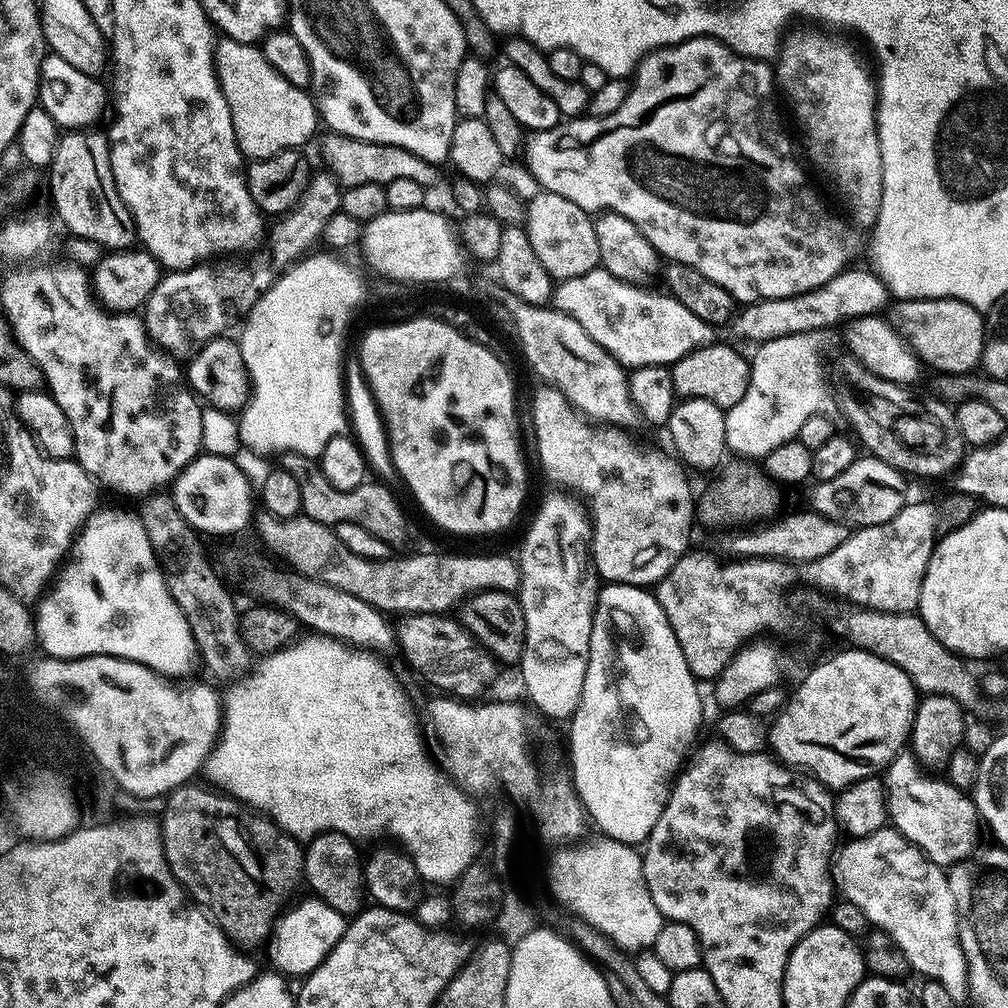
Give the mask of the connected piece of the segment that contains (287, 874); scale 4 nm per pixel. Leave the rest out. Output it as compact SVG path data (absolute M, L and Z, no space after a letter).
M189 782L172 790L163 801L164 857L188 895L211 915L233 944L253 950L271 937L276 921L293 899L291 896L299 890L300 884L302 888L304 848L301 841L284 832L267 816L241 804L226 792L196 783Z

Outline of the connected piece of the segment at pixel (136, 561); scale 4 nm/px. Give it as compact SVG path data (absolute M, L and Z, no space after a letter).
M103 508L93 512L76 533L71 549L54 577L56 588L49 587L35 601L34 636L38 648L40 644L39 651L63 660L117 656L138 662L169 678L191 677L188 675L198 668L194 634L186 622L186 614L170 594L161 557L152 548L150 538L146 538L146 526L142 526L135 511Z

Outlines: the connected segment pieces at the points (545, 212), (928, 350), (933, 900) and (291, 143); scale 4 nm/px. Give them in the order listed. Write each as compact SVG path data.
M543 190L537 193L533 200L527 201L522 227L530 238L530 246L534 246L534 254L538 254L538 262L542 262L553 281L578 278L578 274L586 274L601 267L598 234L593 217L582 210L582 206L574 206L574 202L562 198L562 194Z
M926 298L925 300L896 300L891 305L890 323L903 340L907 340L913 352L920 357L921 365L930 367L936 374L949 377L975 373L980 368L984 345L984 317L961 300Z
M892 826L879 828L866 836L853 837L847 842L846 846L839 847L833 859L833 883L839 893L841 890L841 897L854 902L866 914L869 925L888 932L894 938L913 973L918 972L925 979L938 981L958 1004L963 1003L969 997L968 967L960 942L960 923L947 871L927 857L921 849L909 843Z
M221 39L216 45L216 75L224 91L234 122L236 145L249 161L270 158L287 148L303 149L318 128L315 99L305 89L294 86L266 62L256 44L240 44Z

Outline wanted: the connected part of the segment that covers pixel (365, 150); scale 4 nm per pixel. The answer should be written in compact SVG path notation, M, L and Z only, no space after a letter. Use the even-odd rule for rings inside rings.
M325 135L324 145L320 152L324 155L327 171L331 172L344 188L362 186L362 182L374 182L386 185L394 182L394 178L411 178L425 186L431 186L436 180L437 165L418 158L418 154L410 154L410 150L402 150L402 146L386 146L374 142L362 142L349 136Z

